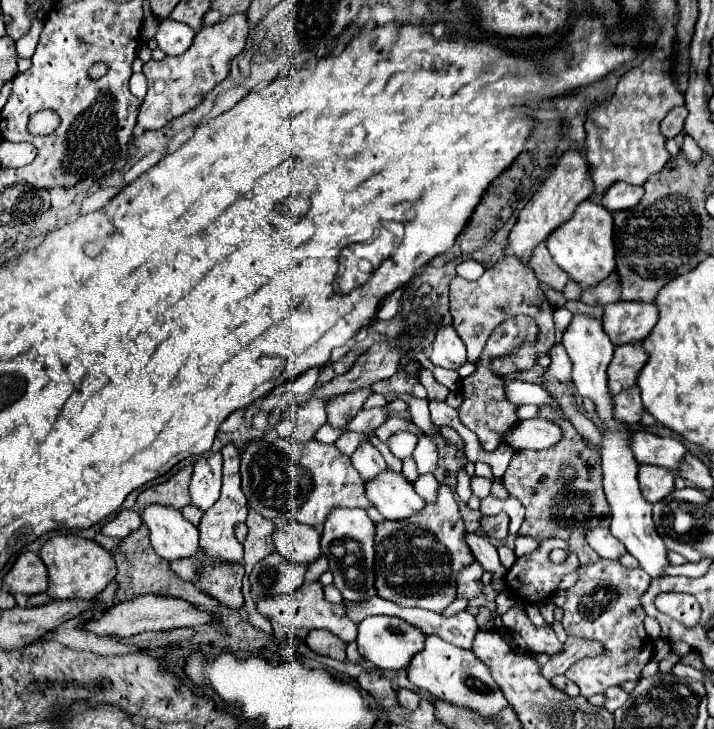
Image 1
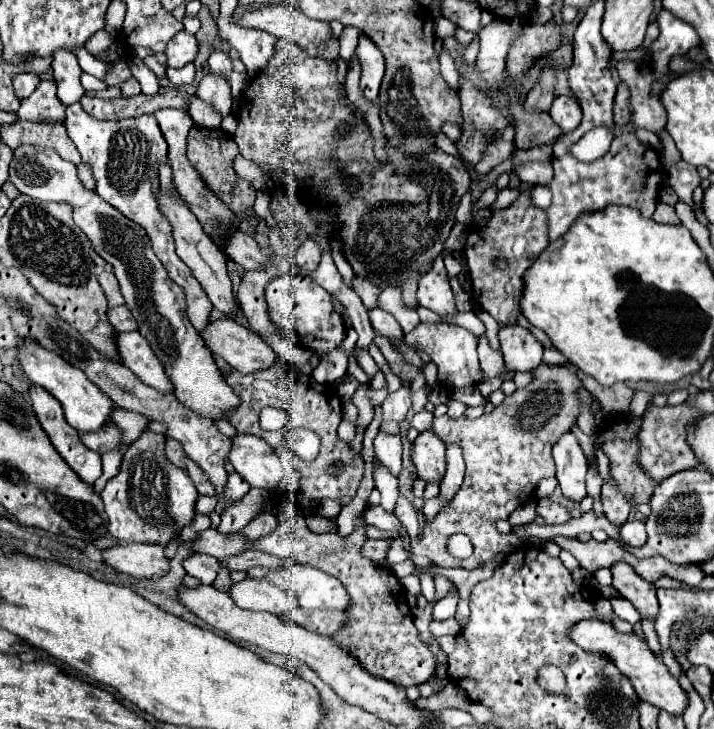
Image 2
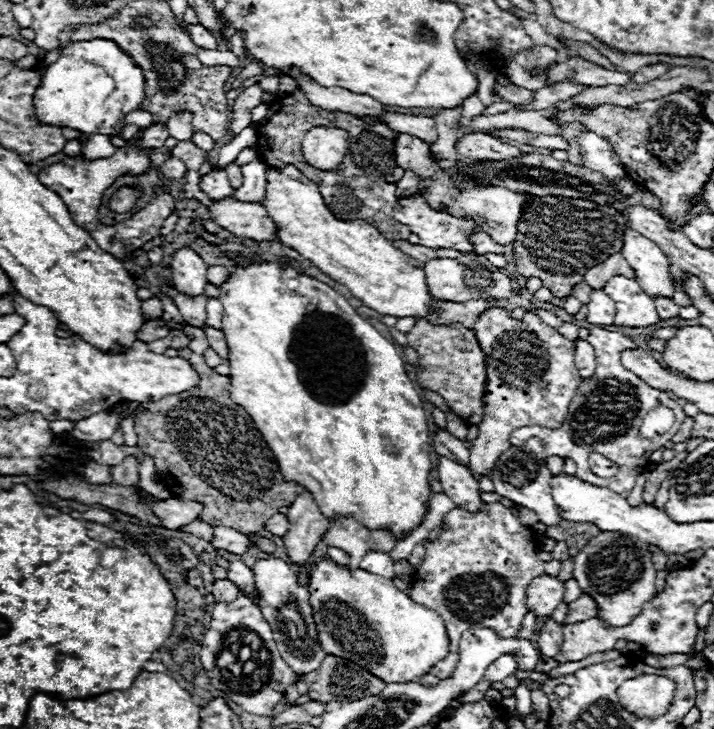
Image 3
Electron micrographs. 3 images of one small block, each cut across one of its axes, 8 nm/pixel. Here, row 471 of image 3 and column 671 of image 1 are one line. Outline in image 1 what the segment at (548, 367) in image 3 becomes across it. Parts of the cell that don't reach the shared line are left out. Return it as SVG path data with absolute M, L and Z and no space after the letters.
M640 466L638 468L638 482L640 482L642 496L650 504L656 504L674 490L674 472L668 468Z

